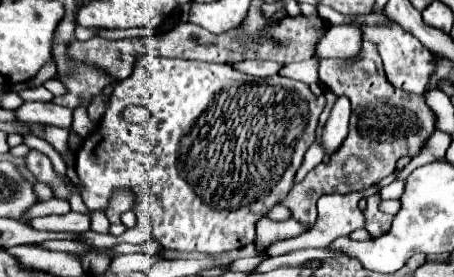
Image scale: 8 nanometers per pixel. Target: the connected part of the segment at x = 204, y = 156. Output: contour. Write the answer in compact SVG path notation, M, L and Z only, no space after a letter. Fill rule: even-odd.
M143 56L135 64L133 74L113 88L109 106L99 120L99 130L103 134L99 150L93 152L93 158L75 160L79 182L59 176L51 160L37 150L25 156L25 166L37 182L45 182L53 188L55 198L69 200L71 192L79 192L85 206L91 210L107 210L117 190L131 192L131 210L151 218L155 224L155 238L165 248L225 252L257 244L255 226L275 204L281 204L293 188L303 156L315 140L323 104L323 96L313 96L309 86L291 78L255 78L239 72L231 64ZM129 106L149 108L151 118L145 124L125 122L121 114Z

